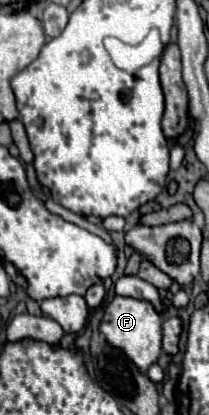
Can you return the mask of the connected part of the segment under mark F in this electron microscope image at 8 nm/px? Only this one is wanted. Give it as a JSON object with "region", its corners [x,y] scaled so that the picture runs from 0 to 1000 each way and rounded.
{"region":[[[550,711],[550,720],[502,745],[502,759],[493,759],[493,773],[483,773],[483,802],[502,807],[502,817],[541,836],[579,836],[598,846],[598,855],[684,899],[703,899],[703,889],[751,870],[751,860],[770,851],[770,812],[780,812],[770,783],[780,783],[780,773],[713,725]]]}

